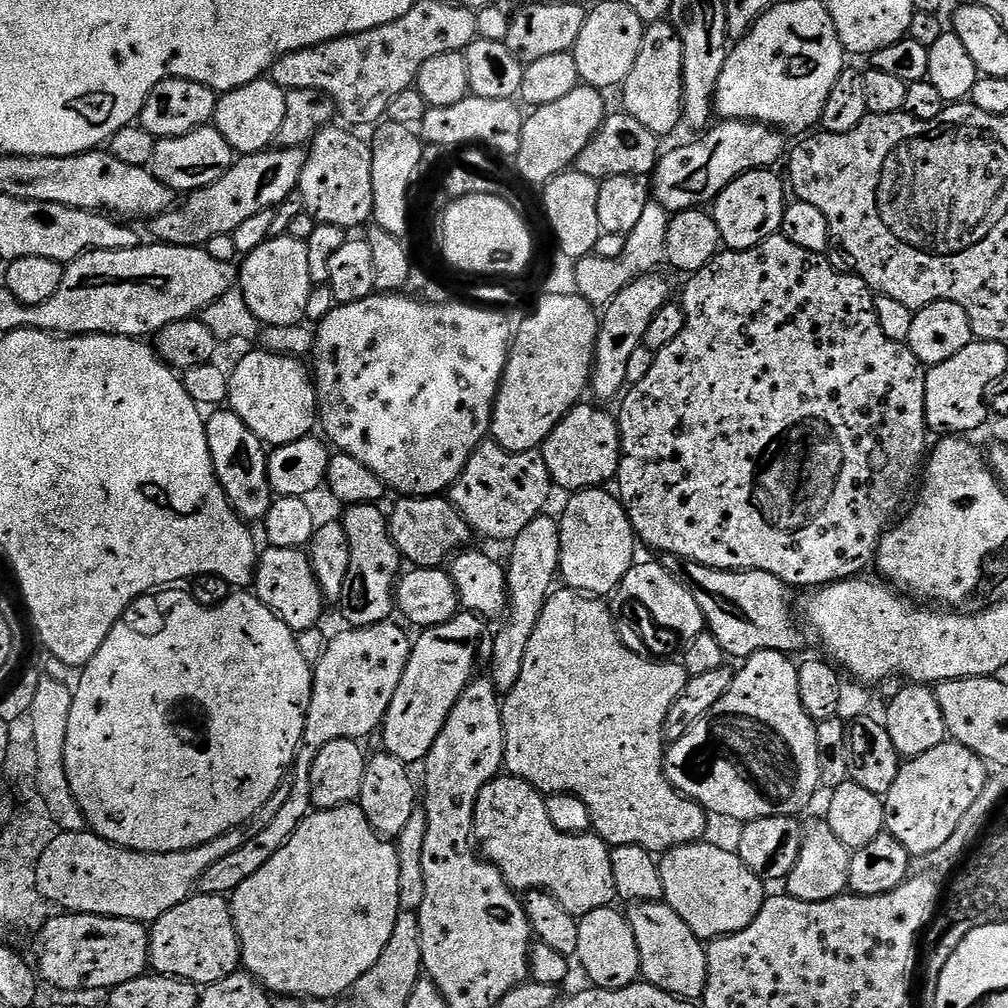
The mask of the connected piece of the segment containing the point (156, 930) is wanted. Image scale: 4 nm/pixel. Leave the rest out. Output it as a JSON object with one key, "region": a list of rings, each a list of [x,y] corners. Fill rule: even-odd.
{"region":[[[193,894],[174,910],[151,921],[148,933],[148,963],[158,976],[175,976],[197,986],[230,978],[241,967],[240,939],[234,926],[232,905],[225,897]]]}

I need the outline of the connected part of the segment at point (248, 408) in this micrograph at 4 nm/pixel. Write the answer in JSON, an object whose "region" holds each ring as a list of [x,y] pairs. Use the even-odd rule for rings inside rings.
{"region":[[[263,350],[255,351],[246,353],[237,362],[236,369],[231,369],[228,377],[228,404],[231,411],[235,412],[236,417],[268,446],[298,442],[304,436],[313,435],[318,424],[318,413],[316,410],[316,386],[309,369],[305,365],[304,369],[300,365],[303,363],[291,356],[279,356]]]}

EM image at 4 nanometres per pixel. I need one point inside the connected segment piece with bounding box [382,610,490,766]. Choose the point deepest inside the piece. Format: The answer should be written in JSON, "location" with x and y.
{"location":[442,664]}

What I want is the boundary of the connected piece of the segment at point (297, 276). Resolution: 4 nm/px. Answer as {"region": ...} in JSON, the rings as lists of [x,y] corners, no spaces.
{"region":[[[287,234],[272,236],[266,242],[262,242],[258,250],[247,253],[239,264],[238,289],[245,298],[251,314],[254,314],[254,318],[261,325],[273,328],[305,323],[306,304],[314,287],[310,278],[310,261],[306,254],[305,241]]]}

